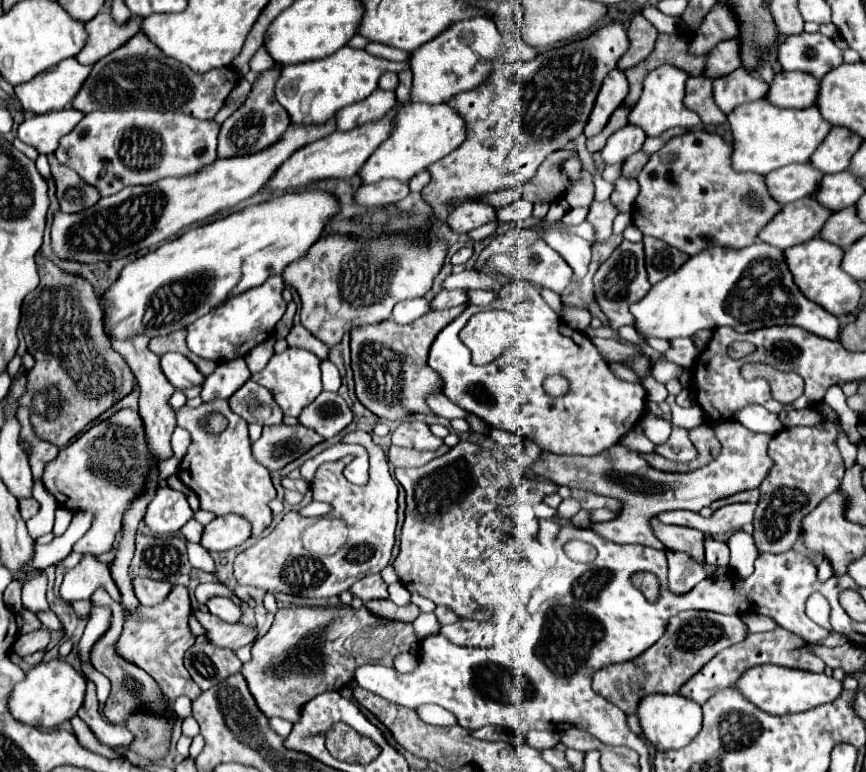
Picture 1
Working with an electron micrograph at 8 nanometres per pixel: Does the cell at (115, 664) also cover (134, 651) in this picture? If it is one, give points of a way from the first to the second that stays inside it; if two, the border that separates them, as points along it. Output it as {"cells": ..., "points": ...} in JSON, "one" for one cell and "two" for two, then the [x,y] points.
{"cells":"two","points":[[125,613],[122,635],[116,644],[118,652],[127,661],[133,662],[135,665],[138,665],[138,668],[144,669],[157,684]]}

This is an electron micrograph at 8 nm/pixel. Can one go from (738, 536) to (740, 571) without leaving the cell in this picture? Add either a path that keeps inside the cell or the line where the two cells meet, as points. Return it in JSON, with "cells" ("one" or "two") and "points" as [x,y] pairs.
{"cells":"one","points":[[741,554]]}

